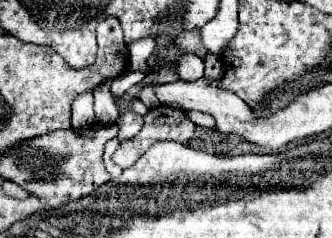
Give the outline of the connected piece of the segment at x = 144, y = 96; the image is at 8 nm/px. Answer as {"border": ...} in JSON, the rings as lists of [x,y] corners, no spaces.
{"border":[[[149,85],[149,87],[145,87],[145,89],[141,89],[141,93],[139,93],[139,99],[151,109],[151,107],[157,107],[159,105],[159,99],[155,97],[155,87],[153,85]]]}

